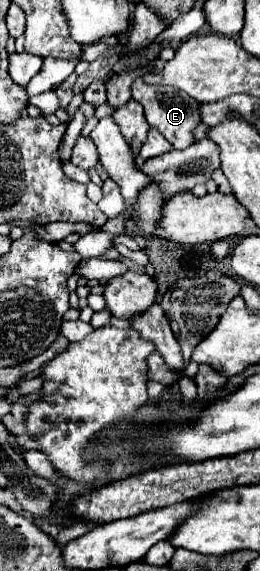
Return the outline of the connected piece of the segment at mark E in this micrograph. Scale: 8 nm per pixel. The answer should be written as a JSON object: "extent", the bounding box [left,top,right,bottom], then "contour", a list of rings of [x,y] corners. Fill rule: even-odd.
{"extent":[132,77,202,149],"contour":[[[140,77],[132,85],[132,99],[136,99],[144,107],[144,115],[150,127],[158,129],[174,149],[186,149],[194,143],[194,129],[202,123],[200,119],[200,103],[192,99],[190,95],[184,95],[184,91],[174,87],[162,87],[162,85],[148,85]]]}

